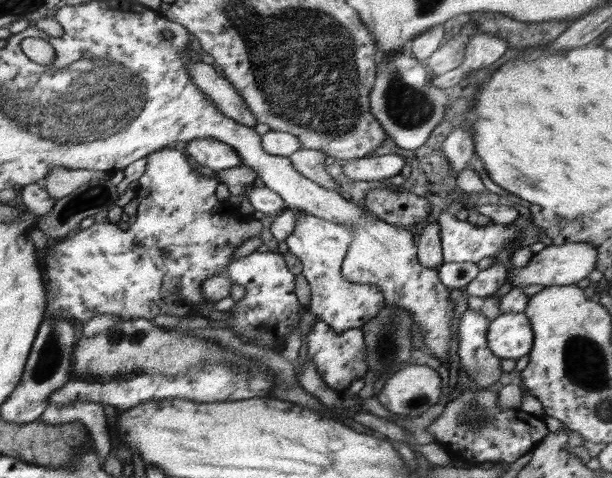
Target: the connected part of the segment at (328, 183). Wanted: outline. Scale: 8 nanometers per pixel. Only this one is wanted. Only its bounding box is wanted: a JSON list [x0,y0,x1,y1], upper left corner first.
[288,149,340,192]

